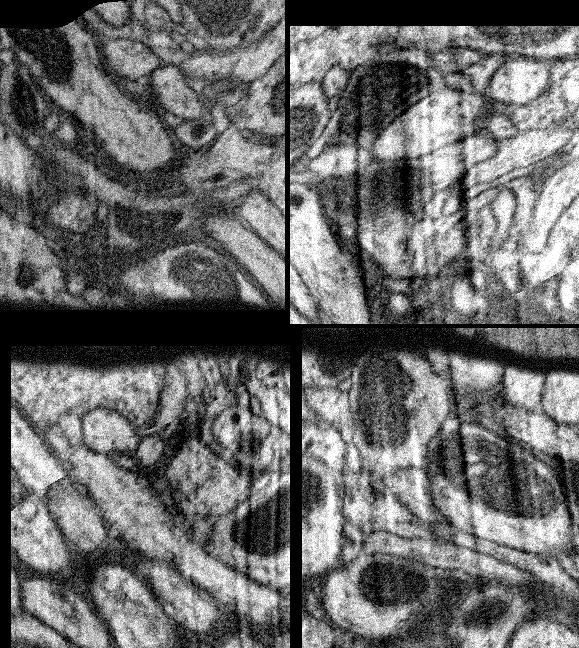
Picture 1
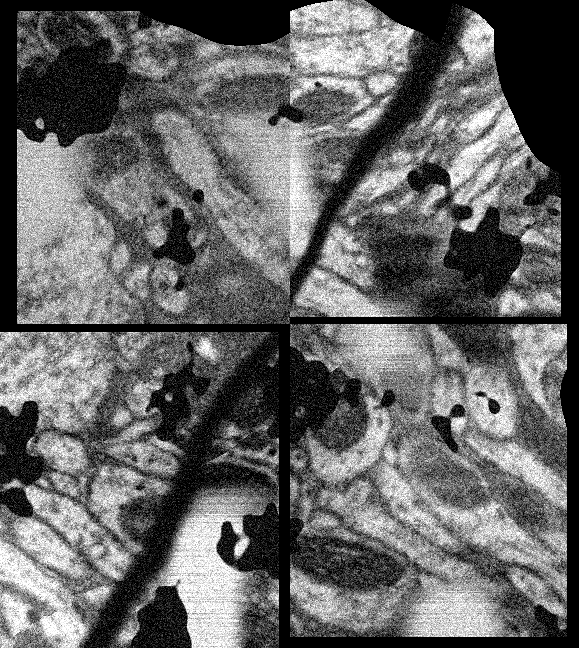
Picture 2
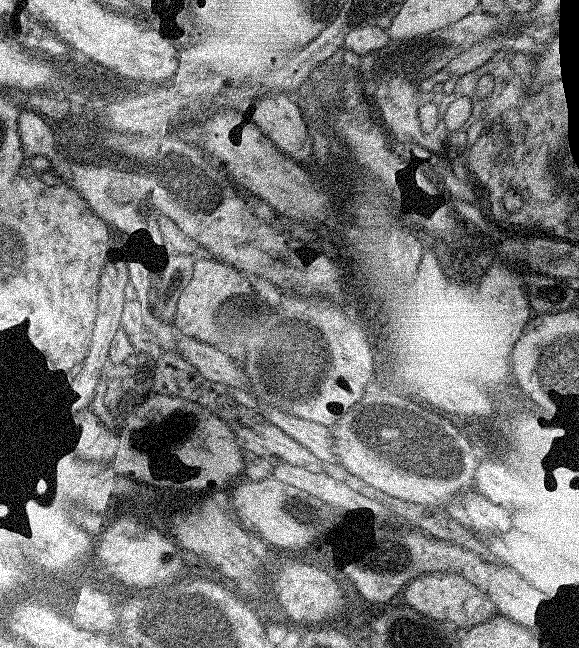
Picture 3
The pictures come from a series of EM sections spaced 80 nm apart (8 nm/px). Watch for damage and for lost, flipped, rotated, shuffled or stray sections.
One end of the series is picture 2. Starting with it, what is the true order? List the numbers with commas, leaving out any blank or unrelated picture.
2, 1, 3

